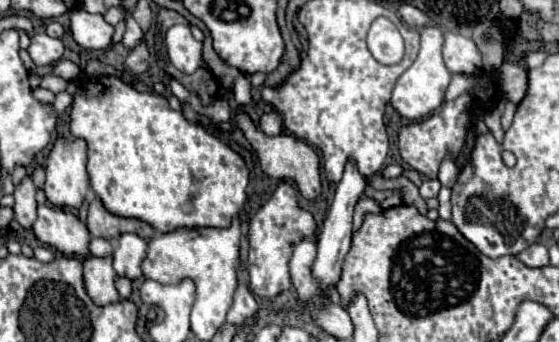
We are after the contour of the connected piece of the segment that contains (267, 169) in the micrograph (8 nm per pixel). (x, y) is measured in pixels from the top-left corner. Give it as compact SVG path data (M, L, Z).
M238 114L236 124L244 132L244 136L252 144L252 148L256 150L264 174L268 174L270 178L278 178L278 180L292 180L296 184L296 188L300 190L300 194L308 200L314 200L320 196L320 192L322 192L320 160L318 160L318 154L306 142L302 142L296 136L286 136L286 134L266 136L266 134L262 134L262 130L258 130L258 126L254 126L254 122L246 114Z

